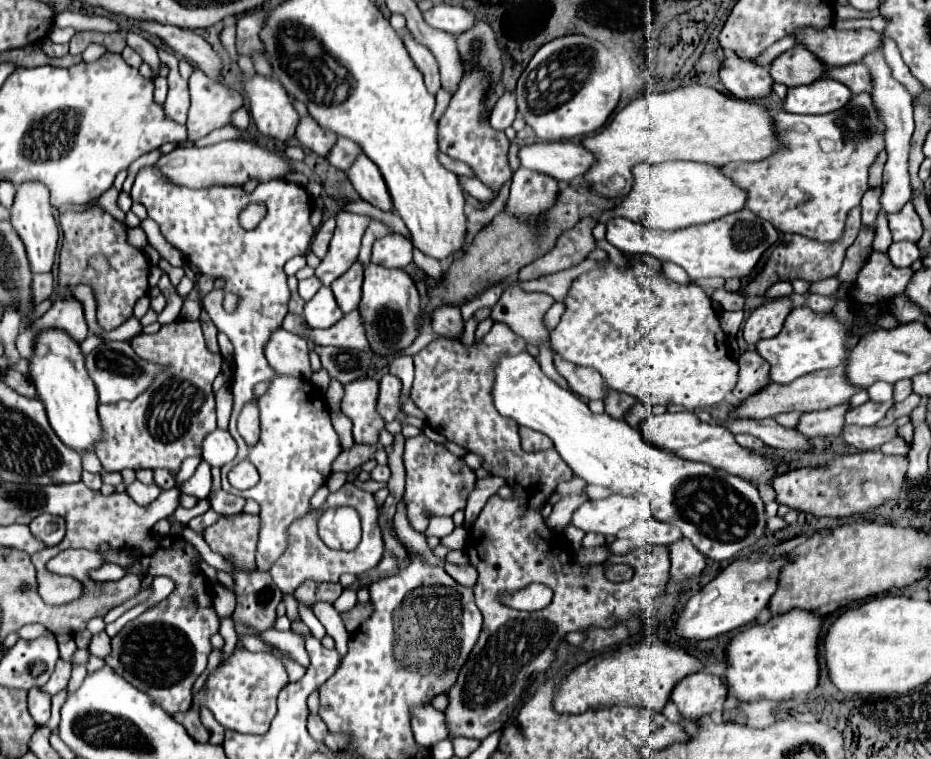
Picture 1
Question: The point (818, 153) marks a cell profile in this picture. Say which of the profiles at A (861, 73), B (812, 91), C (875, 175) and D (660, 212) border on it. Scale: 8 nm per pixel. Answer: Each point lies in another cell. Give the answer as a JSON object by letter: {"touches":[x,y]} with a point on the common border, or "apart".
{"A":{"touches":[861,92]},"B":{"touches":[818,114]},"C":{"touches":[871,166]},"D":{"touches":[738,185]}}

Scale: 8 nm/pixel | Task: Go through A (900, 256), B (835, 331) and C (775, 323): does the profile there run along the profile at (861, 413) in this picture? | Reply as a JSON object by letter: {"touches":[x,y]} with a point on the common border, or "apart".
{"A":"apart","B":"apart","C":"apart"}

